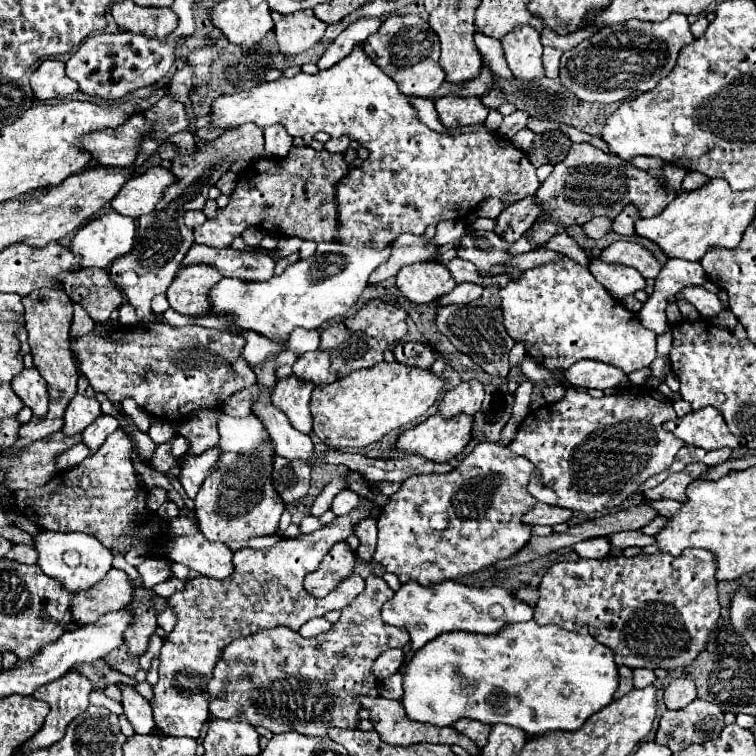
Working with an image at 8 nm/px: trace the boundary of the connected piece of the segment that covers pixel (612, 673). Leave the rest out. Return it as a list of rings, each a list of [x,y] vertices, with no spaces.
[[[525,621],[525,623],[507,623],[499,633],[493,635],[477,635],[477,633],[465,633],[465,631],[453,631],[453,633],[441,633],[441,637],[435,637],[429,641],[425,647],[413,653],[411,659],[405,659],[403,667],[403,709],[409,719],[421,721],[421,723],[431,723],[439,727],[449,727],[455,721],[467,717],[467,719],[477,719],[489,725],[495,723],[505,723],[523,729],[527,735],[539,735],[539,733],[549,733],[549,731],[577,731],[581,725],[599,709],[609,705],[613,701],[613,693],[617,689],[617,665],[613,661],[613,651],[609,647],[597,643],[585,627],[579,631],[565,631],[557,625],[539,625],[537,621]]]

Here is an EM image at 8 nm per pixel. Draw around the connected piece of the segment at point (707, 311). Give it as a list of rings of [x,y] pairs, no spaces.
[[[687,287],[687,289],[683,289],[681,293],[683,293],[683,297],[685,297],[691,305],[695,305],[695,309],[697,309],[703,317],[707,317],[707,319],[719,315],[719,313],[725,309],[725,305],[719,301],[719,297],[717,297],[715,293],[705,291],[703,287]]]

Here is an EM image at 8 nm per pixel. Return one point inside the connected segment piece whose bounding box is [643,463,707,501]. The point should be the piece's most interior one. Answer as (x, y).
(673, 487)

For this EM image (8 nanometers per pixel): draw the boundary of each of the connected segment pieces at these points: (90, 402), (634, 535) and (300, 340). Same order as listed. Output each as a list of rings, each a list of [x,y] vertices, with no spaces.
[[[75,395],[63,415],[63,433],[67,437],[73,437],[77,433],[83,433],[87,425],[91,425],[101,415],[101,405],[95,397],[87,399],[83,395]]]
[[[625,531],[625,533],[615,533],[613,537],[607,537],[609,545],[613,549],[627,549],[627,547],[647,547],[655,543],[655,537],[647,537],[641,531]]]
[[[295,329],[289,337],[289,349],[297,351],[299,355],[307,351],[315,351],[319,347],[319,333],[317,331],[305,331],[305,329]]]

